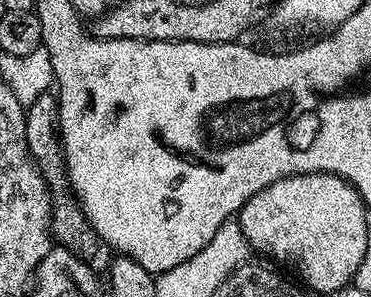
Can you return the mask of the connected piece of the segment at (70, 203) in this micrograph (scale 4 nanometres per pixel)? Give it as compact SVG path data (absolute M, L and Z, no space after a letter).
M54 92L37 95L31 105L25 109L25 139L29 143L31 158L39 166L47 188L51 191L51 235L54 244L68 249L74 257L91 259L101 242L97 231L89 223L85 211L71 192L71 181L67 178L67 166L63 163L63 138L59 135L59 99Z

